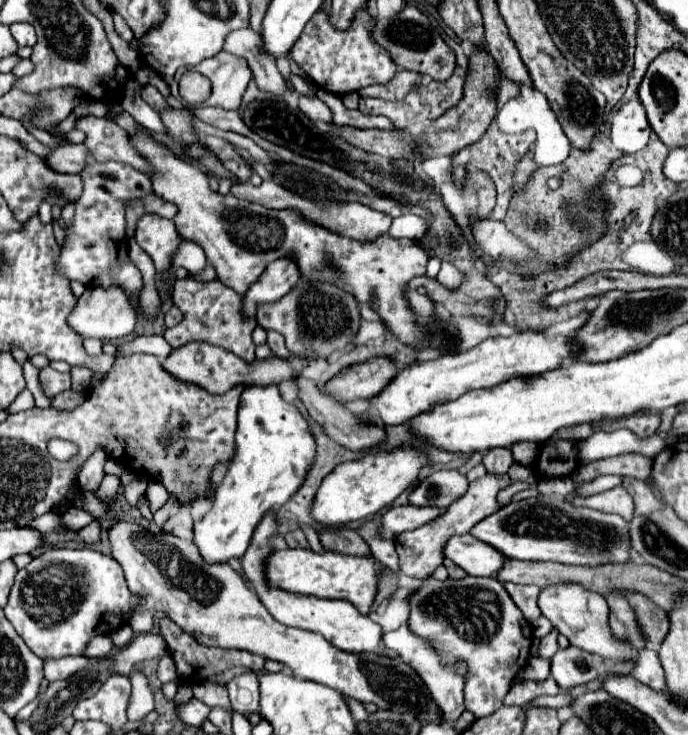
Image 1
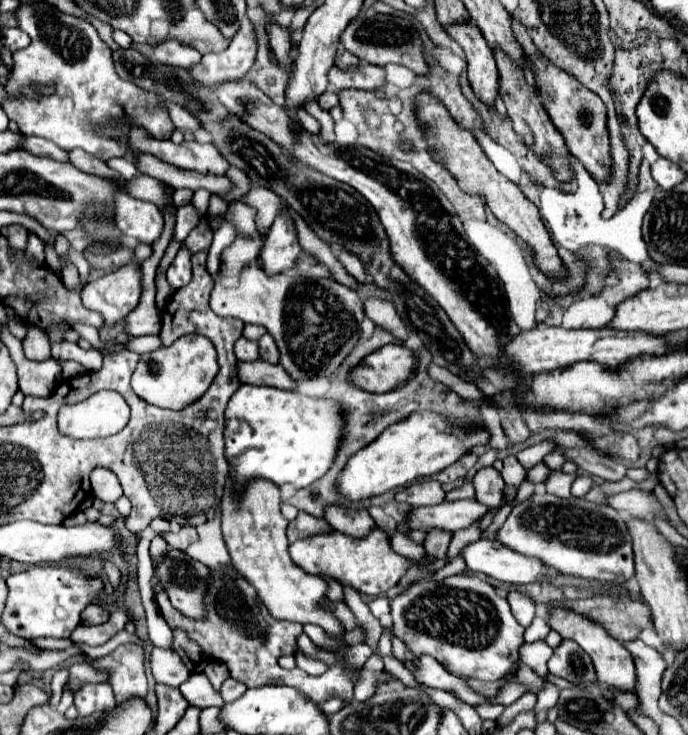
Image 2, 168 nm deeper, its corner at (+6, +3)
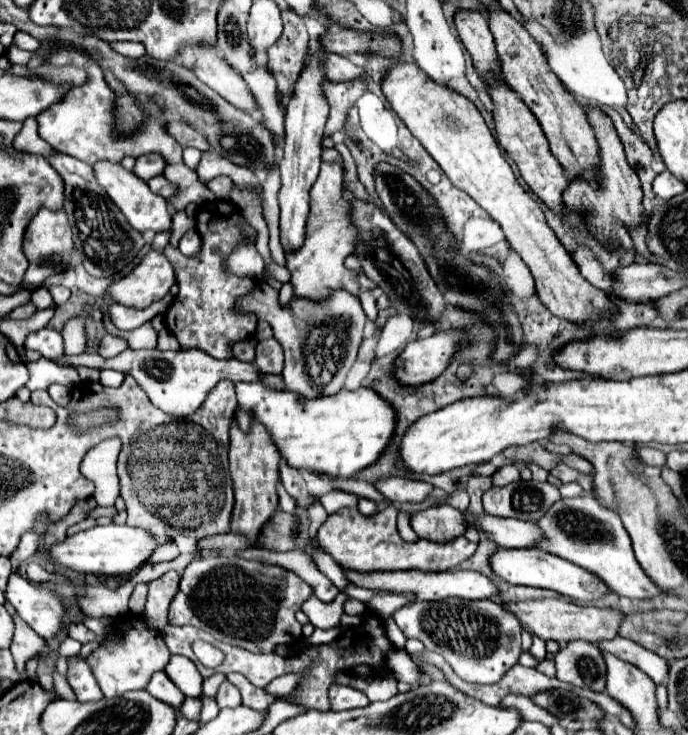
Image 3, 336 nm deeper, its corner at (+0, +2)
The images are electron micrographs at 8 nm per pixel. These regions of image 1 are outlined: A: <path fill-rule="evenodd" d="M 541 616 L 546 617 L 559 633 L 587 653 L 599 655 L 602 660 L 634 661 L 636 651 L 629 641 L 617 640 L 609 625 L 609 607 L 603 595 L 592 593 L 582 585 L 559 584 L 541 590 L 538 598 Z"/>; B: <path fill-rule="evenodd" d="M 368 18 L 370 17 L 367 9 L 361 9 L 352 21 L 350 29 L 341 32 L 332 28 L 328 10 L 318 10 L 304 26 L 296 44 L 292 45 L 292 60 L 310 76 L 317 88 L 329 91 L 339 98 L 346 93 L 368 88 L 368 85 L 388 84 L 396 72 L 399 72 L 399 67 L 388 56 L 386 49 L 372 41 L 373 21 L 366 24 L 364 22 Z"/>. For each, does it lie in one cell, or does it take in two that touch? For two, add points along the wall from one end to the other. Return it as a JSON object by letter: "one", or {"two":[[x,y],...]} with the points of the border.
{"A":"one","B":"one"}

